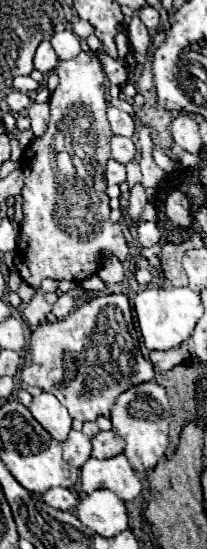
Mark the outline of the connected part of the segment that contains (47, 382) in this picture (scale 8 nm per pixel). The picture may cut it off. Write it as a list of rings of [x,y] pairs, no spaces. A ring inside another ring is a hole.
[[[108,293],[94,297],[74,311],[66,315],[64,319],[56,323],[40,323],[36,331],[32,331],[30,337],[30,351],[32,351],[32,363],[30,367],[24,367],[20,371],[20,381],[32,387],[40,387],[46,393],[54,395],[54,389],[64,389],[60,395],[62,405],[66,405],[72,419],[78,421],[94,421],[96,417],[104,415],[108,417],[110,407],[118,399],[120,393],[128,391],[134,385],[146,383],[154,379],[154,367],[148,359],[144,359],[140,349],[140,337],[134,327],[132,319],[132,307],[124,293]]]

